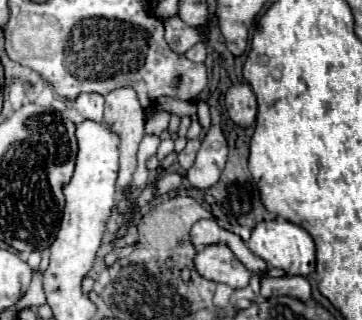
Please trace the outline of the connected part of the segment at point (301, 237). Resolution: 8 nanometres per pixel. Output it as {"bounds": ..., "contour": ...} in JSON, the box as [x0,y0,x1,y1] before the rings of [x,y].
{"bounds":[247,218,315,276],"contour":[[[277,218],[277,220],[271,220],[271,222],[259,222],[253,228],[253,234],[251,234],[247,246],[253,250],[253,254],[263,258],[269,266],[281,268],[289,276],[293,276],[293,274],[309,276],[315,270],[315,244],[313,244],[313,238],[309,236],[309,232],[305,228],[301,228],[301,226],[297,226],[289,220]]]}

